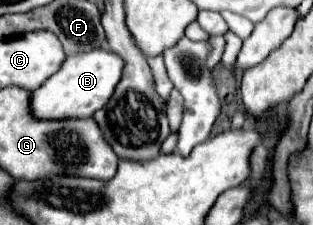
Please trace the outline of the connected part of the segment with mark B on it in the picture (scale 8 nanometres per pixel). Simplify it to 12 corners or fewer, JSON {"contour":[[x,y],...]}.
{"contour":[[72,55],[32,93],[36,119],[84,119],[108,103],[124,61]]}

